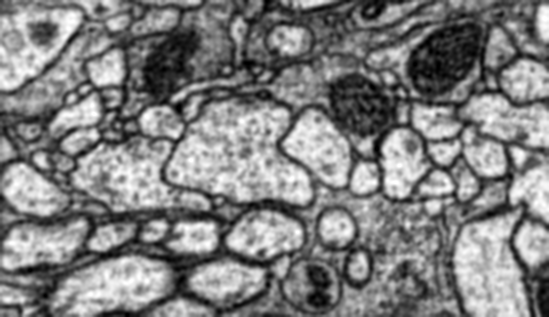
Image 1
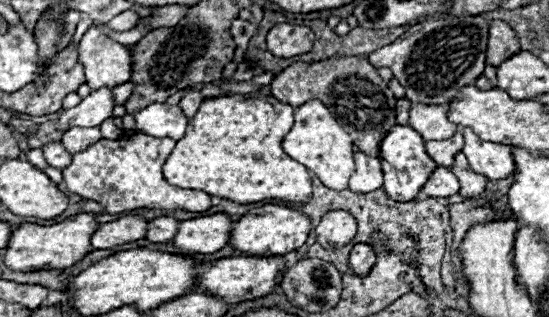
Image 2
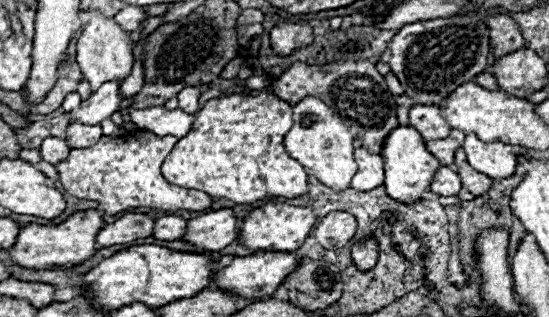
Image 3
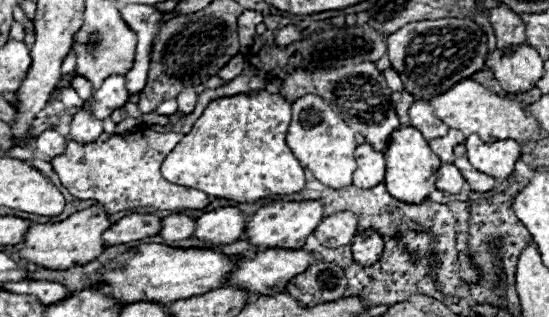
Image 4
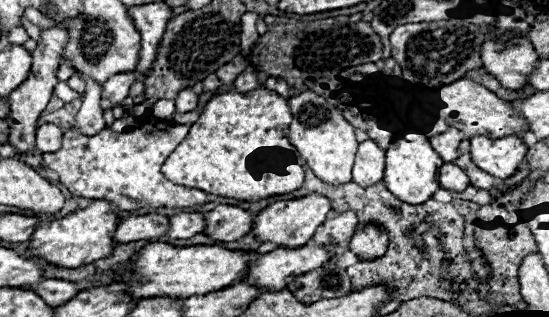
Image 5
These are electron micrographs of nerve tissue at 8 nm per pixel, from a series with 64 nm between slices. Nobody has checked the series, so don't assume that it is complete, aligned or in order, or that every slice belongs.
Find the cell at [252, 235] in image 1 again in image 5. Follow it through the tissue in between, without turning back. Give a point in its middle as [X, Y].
[293, 223]

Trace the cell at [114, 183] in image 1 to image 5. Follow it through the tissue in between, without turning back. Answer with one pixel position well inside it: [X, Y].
[121, 167]

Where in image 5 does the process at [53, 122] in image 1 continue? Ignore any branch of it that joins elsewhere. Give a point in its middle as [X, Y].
[116, 90]

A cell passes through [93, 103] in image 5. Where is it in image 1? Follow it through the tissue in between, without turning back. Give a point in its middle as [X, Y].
[74, 144]

